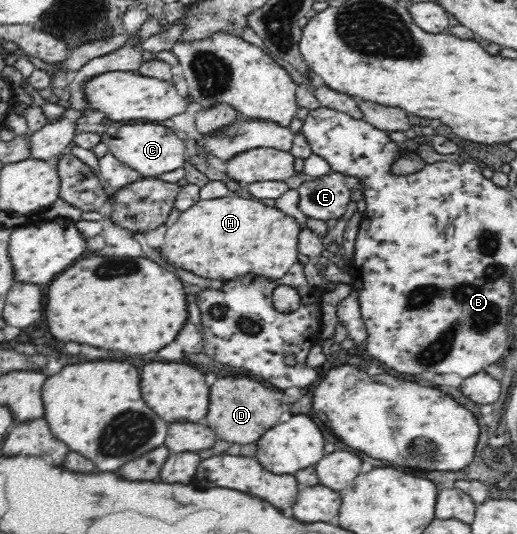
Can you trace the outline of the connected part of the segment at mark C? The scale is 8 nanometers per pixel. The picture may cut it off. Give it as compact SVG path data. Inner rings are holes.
M136 123L136 124L124 124L116 131L110 133L104 133L101 136L101 142L108 146L109 152L118 161L124 162L126 166L131 167L133 170L141 173L144 178L156 178L161 173L168 173L168 171L174 171L178 167L183 167L186 162L186 145L184 140L180 139L171 129L158 125L157 123Z

